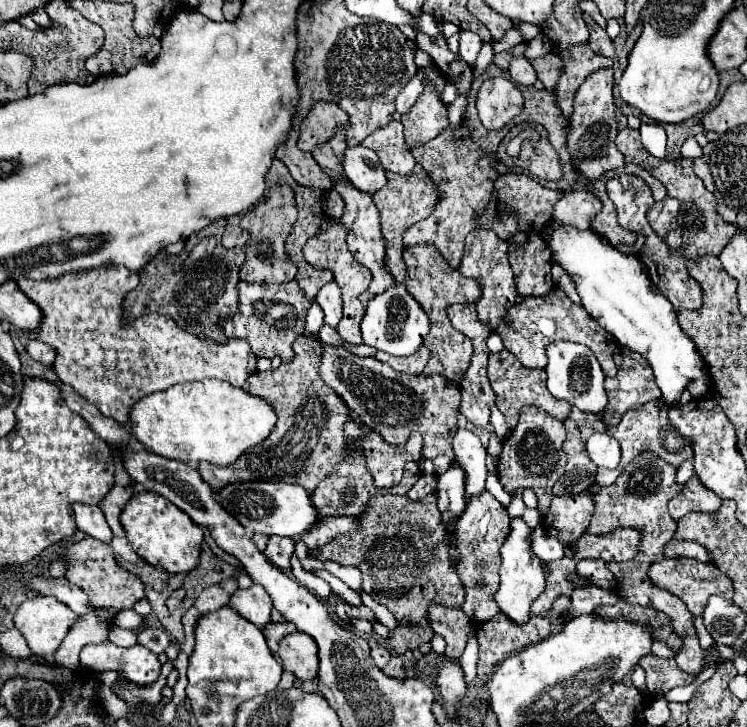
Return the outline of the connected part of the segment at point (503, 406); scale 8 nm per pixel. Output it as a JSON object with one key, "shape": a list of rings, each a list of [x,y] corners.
{"shape":[[[506,348],[502,352],[490,354],[488,378],[490,378],[490,384],[492,384],[494,392],[496,392],[496,406],[506,416],[506,422],[508,422],[510,428],[514,428],[518,424],[518,410],[522,406],[526,406],[526,404],[536,406],[536,408],[542,408],[550,416],[554,416],[558,420],[566,420],[568,414],[570,414],[570,404],[568,402],[562,402],[562,400],[558,400],[558,398],[554,398],[550,394],[548,386],[546,386],[546,372],[544,370],[524,368],[520,364],[520,360],[514,358],[514,354],[510,354]]]}

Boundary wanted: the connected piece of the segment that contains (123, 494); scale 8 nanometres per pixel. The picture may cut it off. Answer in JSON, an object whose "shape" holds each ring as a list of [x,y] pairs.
{"shape":[[[114,486],[100,502],[100,508],[102,508],[114,536],[126,536],[126,532],[120,524],[120,512],[132,494],[134,494],[134,490],[130,490],[130,486]]]}

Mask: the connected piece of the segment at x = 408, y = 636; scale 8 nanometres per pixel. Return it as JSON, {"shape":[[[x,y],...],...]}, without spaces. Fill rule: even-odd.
{"shape":[[[428,494],[418,502],[412,502],[408,496],[374,496],[366,512],[360,516],[360,532],[340,536],[324,548],[320,548],[318,554],[314,554],[322,560],[334,560],[342,566],[360,568],[362,590],[370,594],[378,604],[386,606],[398,620],[398,626],[390,630],[390,644],[396,654],[416,650],[420,644],[432,640],[434,630],[430,630],[430,622],[426,622],[426,610],[434,602],[450,608],[462,608],[464,602],[464,586],[448,556],[448,522],[444,520],[444,514],[438,510],[436,500],[436,494]]]}

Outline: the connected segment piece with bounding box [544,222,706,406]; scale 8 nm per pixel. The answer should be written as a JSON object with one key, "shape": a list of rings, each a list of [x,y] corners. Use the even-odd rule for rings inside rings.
{"shape":[[[558,222],[548,226],[544,238],[550,250],[556,254],[558,262],[576,282],[576,290],[586,312],[622,346],[642,354],[648,360],[662,398],[668,406],[678,404],[680,394],[690,380],[706,380],[702,356],[698,354],[694,342],[682,332],[678,316],[674,314],[668,298],[664,298],[650,282],[640,258],[622,254],[596,232],[580,232]]]}

